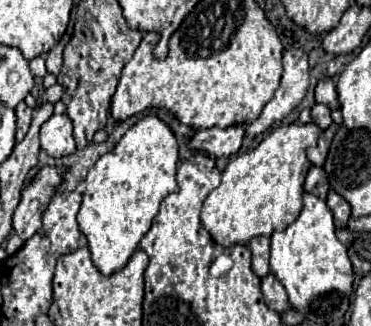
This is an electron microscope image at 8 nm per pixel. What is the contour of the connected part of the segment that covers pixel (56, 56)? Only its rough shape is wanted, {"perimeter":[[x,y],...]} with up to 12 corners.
{"perimeter":[[70,35],[48,53],[46,71],[52,75],[60,73],[62,51],[64,51]]}

